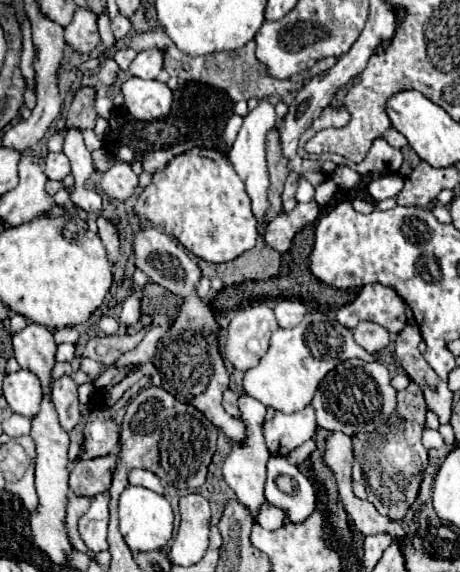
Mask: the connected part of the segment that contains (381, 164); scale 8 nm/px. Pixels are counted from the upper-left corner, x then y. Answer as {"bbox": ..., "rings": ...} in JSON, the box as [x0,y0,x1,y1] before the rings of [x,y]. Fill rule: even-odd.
{"bbox":[355,138,402,174],"rings":[[[383,138],[372,144],[366,159],[355,166],[359,174],[398,173],[402,167],[402,151],[390,147]]]}

